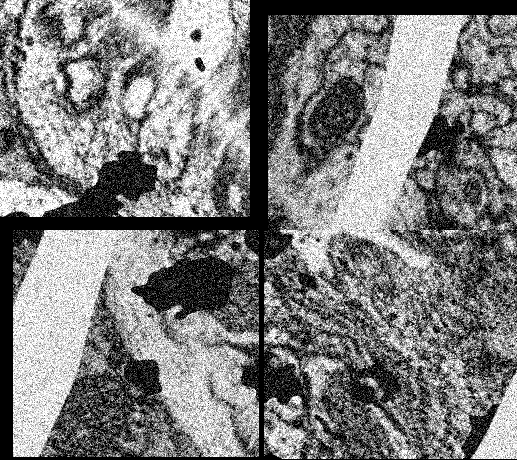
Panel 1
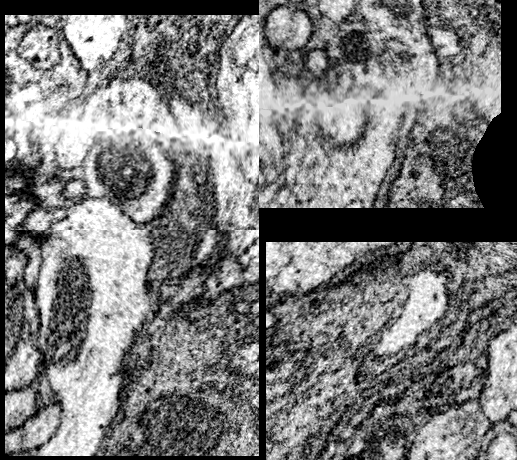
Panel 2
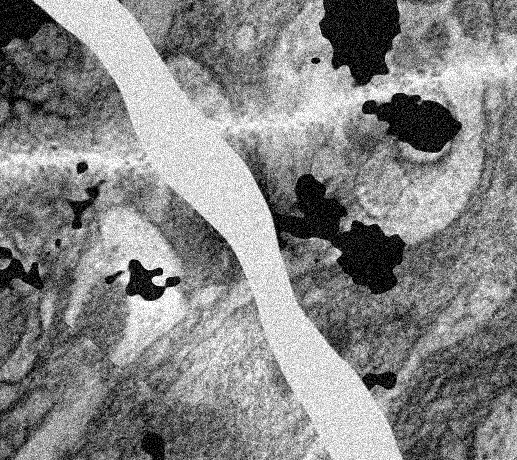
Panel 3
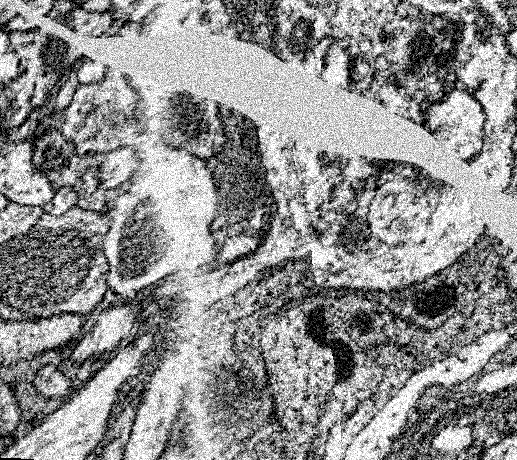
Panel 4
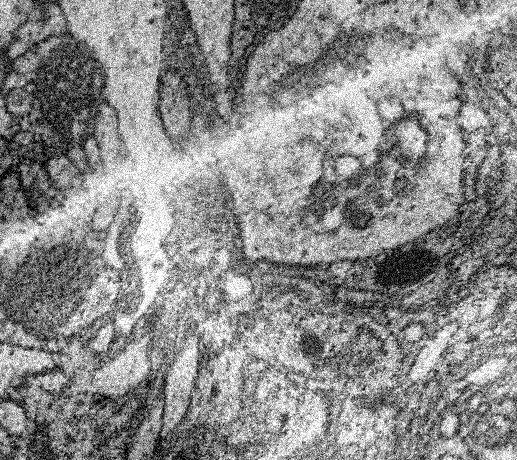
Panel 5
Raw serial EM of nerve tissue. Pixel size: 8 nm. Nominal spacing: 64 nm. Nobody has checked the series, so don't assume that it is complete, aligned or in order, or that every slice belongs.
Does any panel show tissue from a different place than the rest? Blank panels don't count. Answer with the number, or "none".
none

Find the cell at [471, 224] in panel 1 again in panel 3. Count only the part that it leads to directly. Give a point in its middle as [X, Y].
[31, 223]

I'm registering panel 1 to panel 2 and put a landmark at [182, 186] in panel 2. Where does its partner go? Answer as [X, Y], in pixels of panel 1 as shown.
[280, 130]

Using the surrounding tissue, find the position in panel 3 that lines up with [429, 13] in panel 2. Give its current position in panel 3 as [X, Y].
[498, 16]

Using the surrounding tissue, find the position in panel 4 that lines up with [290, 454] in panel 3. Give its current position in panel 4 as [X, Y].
[328, 404]

